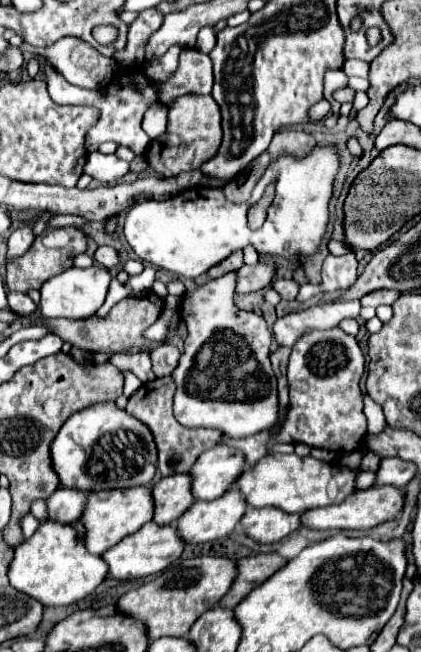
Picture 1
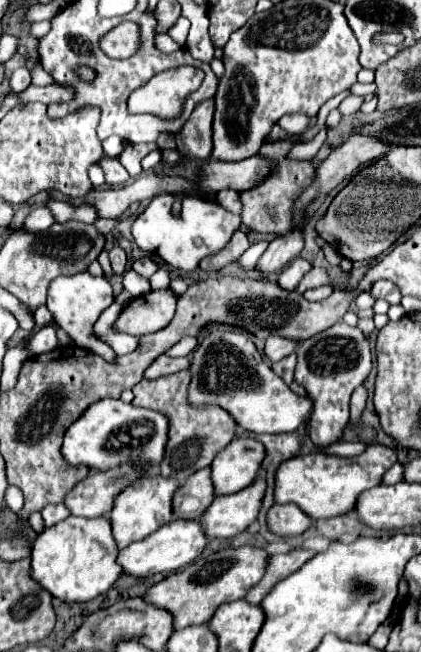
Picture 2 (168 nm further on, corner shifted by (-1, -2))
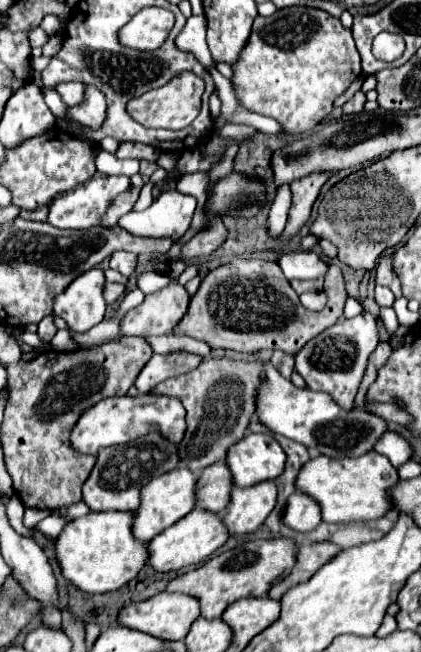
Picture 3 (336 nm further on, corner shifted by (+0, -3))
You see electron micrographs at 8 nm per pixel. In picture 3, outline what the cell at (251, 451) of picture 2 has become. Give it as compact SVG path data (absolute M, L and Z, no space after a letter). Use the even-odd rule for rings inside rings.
M246 434L226 456L232 484L248 488L264 480L274 480L284 470L286 454L270 434Z

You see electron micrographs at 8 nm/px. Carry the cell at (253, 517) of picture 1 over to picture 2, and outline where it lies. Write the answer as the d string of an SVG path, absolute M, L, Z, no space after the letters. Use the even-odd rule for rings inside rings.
M275 503L267 513L267 523L271 533L279 537L297 537L305 533L313 521L295 503L287 503L287 505Z

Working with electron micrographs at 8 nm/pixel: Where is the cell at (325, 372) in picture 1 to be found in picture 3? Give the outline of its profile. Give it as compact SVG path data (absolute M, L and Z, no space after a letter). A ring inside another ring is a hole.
M362 312L350 320L338 320L334 326L306 342L306 346L296 354L296 372L306 380L306 386L310 390L328 392L332 400L340 404L340 408L352 410L354 396L366 374L368 358L374 352L376 344L378 344L376 320L368 312Z

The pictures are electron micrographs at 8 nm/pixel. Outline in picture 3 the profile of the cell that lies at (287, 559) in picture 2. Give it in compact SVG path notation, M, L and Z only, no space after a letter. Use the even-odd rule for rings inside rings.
M314 542L314 544L308 544L308 546L302 546L298 552L296 552L296 564L290 572L290 576L286 576L284 580L276 582L270 590L268 590L268 598L272 600L280 600L282 594L300 584L300 582L306 582L320 566L324 566L332 556L336 556L340 552L338 546L330 544L330 542Z

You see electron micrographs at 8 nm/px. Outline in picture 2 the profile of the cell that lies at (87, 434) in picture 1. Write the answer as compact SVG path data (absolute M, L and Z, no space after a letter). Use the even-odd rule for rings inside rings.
M101 399L93 403L81 415L81 419L77 419L69 427L69 431L65 433L61 453L69 463L85 463L99 471L105 471L121 463L121 459L133 459L135 463L153 463L153 467L157 469L169 439L167 433L167 415L161 415L153 409L135 407L133 403L123 403L121 399Z

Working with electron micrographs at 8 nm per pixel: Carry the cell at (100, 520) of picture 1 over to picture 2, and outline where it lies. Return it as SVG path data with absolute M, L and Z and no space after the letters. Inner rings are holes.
M151 473L147 477L141 477L137 483L127 487L115 501L115 507L111 511L111 525L113 525L113 537L119 545L119 549L127 547L133 541L141 541L153 531L157 531L161 525L169 523L173 519L173 495L179 489L179 481L173 477L163 477L159 473Z

